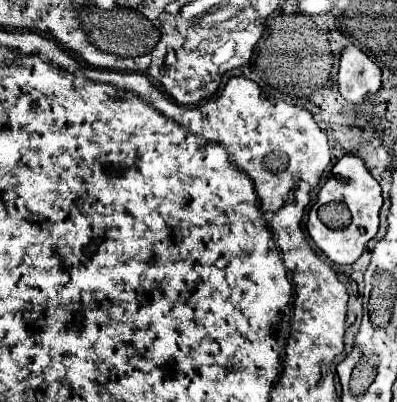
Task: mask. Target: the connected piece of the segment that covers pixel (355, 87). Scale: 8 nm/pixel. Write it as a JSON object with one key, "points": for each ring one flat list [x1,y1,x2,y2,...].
{"points":[[347,45,339,59,339,93,353,103,365,101,381,87,381,69,355,45]]}

